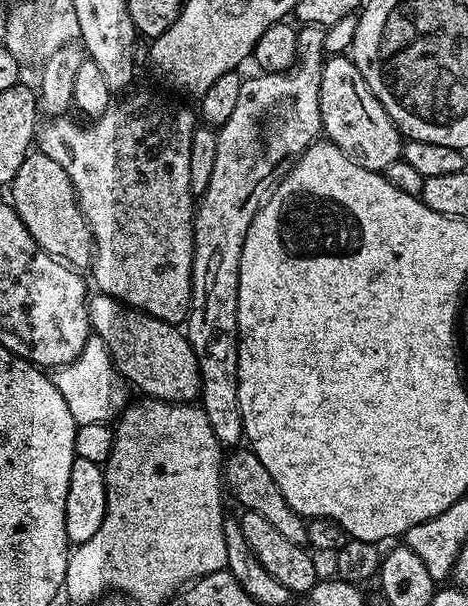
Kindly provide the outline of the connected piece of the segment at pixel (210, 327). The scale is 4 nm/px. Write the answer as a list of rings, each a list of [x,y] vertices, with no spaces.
[[[302,25],[298,34],[298,60],[292,69],[284,73],[259,72],[238,87],[240,95],[228,123],[217,130],[216,163],[212,167],[212,179],[196,201],[194,214],[194,274],[190,288],[190,314],[184,322],[184,332],[196,355],[196,363],[202,376],[200,408],[212,423],[212,435],[223,447],[243,444],[242,412],[238,398],[238,268],[244,239],[252,219],[261,209],[263,201],[270,196],[275,185],[290,172],[295,161],[306,152],[309,145],[319,140],[322,133],[320,115],[320,79],[326,53],[327,30],[321,25]]]

